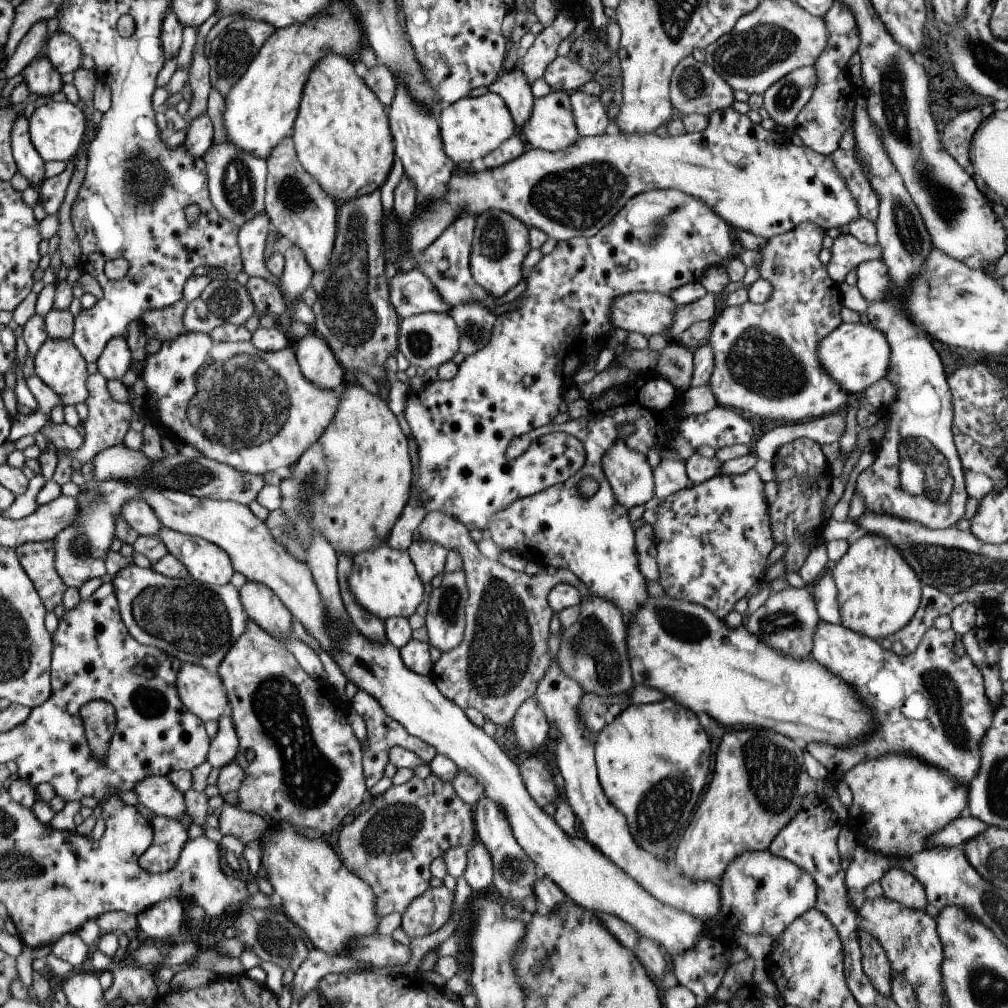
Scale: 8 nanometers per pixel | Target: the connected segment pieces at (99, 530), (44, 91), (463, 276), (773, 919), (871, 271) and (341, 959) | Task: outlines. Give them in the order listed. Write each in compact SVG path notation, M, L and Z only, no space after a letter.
M84 473L84 475L87 482L83 482L83 485L77 486L80 491L77 496L75 496L78 502L78 514L69 527L65 527L62 531L59 531L53 538L54 567L56 573L61 577L66 587L73 587L75 590L78 590L85 580L89 580L89 578L99 578L105 573L103 562L105 553L110 550L111 540L115 538L113 534L115 516L120 516L120 508L124 502L139 498L138 494L140 493L140 489L132 483L122 483L121 481L113 481L112 479L109 481L96 482L87 473Z
M46 55L33 57L20 72L30 93L39 97L59 92L63 85L61 75L53 68Z
M459 215L419 256L415 266L432 282L441 300L451 308L465 301L477 301L491 312L496 300L484 291L473 279L469 270L468 258L474 229L475 215Z
M768 849L747 851L729 861L717 885L720 898L718 912L721 918L744 934L768 934L778 938L795 918L810 908L814 908L816 901L816 884L811 875L807 874L804 869L795 866L793 862L772 855Z
M881 259L860 262L855 270L855 286L867 303L880 303L888 298L890 278Z
M314 948L307 953L302 965L295 970L287 988L292 994L292 1001L299 1004L305 998L305 995L316 989L316 984L320 978L323 978L323 975L353 970L359 972L363 967L364 965L345 955L329 956Z

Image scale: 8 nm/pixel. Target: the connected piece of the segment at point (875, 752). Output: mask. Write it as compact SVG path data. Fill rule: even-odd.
M819 619L813 631L809 657L828 668L831 673L841 676L851 688L855 688L855 692L871 708L873 718L877 720L875 732L867 740L863 739L856 743L854 747L831 748L823 744L807 744L807 752L826 768L825 780L833 788L844 780L843 775L851 767L863 761L875 760L889 752L910 755L934 766L937 770L945 771L965 788L975 778L980 765L980 740L991 726L994 708L985 696L982 674L967 656L960 634L955 634L951 628L944 631L931 628L923 633L914 651L900 657L891 650L881 648L880 642L873 641L871 637L853 632L841 624ZM911 694L919 694L927 702L927 716L923 722L919 722L919 726L913 726L913 720L905 718L899 711L899 707L905 704L905 700Z

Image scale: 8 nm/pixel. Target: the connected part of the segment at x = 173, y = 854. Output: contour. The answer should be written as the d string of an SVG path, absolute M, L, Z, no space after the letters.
M155 815L150 819L152 841L138 858L139 866L148 873L166 873L171 870L183 845L188 841L186 827L179 821Z

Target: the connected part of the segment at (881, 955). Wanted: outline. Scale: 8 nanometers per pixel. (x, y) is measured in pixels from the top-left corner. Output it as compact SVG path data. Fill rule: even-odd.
M858 930L862 971L880 995L890 998L890 969L884 950L869 934Z

